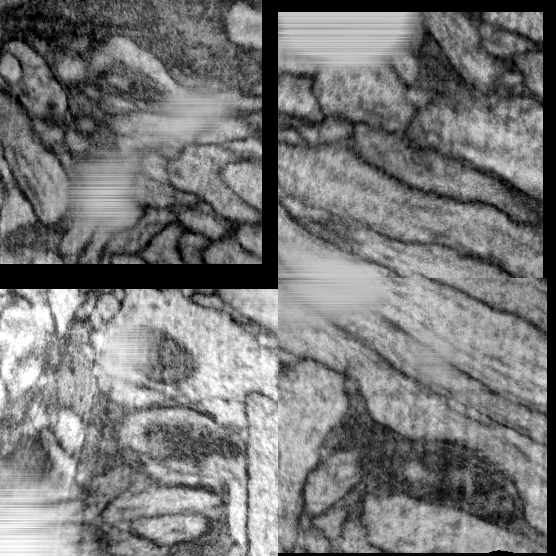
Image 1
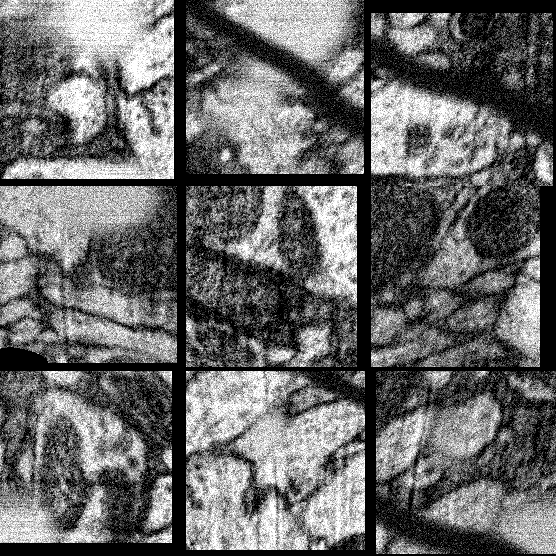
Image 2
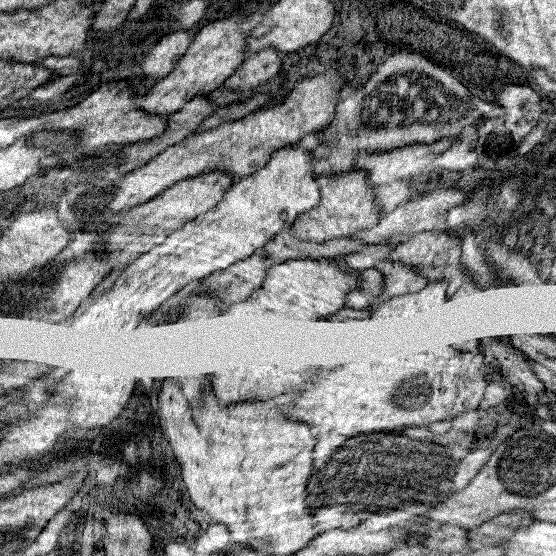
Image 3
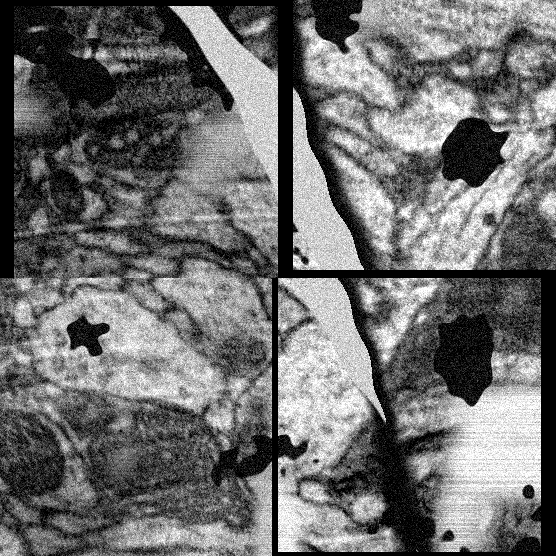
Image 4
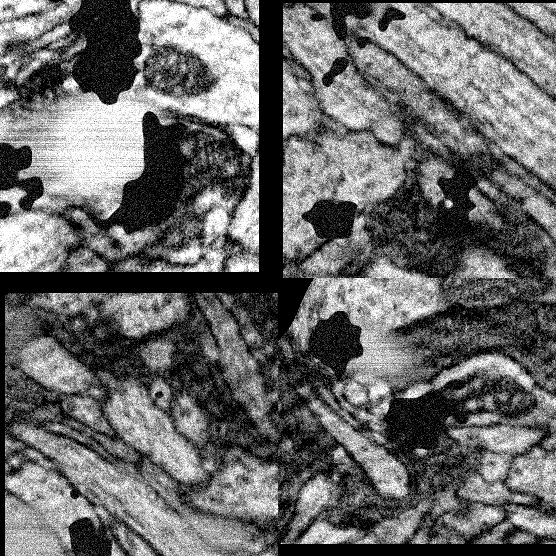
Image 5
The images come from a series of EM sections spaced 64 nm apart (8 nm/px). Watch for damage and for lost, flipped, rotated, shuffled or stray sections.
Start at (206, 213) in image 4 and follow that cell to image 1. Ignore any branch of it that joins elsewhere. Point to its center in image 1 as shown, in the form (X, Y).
(198, 171)

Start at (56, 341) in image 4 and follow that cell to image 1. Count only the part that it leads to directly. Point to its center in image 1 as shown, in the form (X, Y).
(164, 341)

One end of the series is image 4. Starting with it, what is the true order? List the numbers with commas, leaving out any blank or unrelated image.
4, 2, 3, 5, 1

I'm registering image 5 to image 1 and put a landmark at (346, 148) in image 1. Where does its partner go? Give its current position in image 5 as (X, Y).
(148, 486)

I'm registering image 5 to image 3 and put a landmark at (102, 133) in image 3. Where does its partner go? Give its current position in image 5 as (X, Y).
(236, 499)

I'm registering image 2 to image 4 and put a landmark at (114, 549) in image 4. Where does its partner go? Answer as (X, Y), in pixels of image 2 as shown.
(420, 333)

